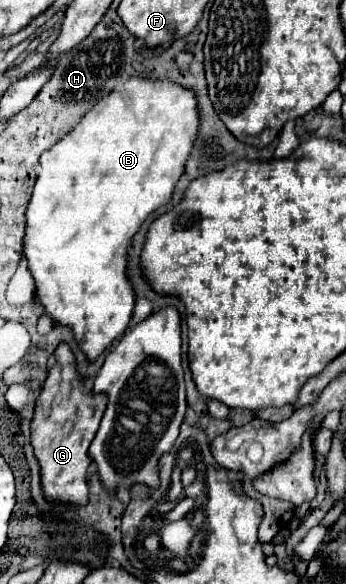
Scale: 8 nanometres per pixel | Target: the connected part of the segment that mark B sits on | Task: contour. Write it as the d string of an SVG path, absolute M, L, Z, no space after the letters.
M127 78L125 84L119 90L111 90L107 96L103 96L83 118L81 122L69 132L65 134L55 146L51 146L49 150L45 150L41 154L41 162L39 162L39 178L35 182L35 190L27 208L27 232L25 232L25 240L23 240L23 254L27 258L31 276L35 278L35 286L37 286L37 298L45 308L45 314L49 314L55 322L69 326L75 332L75 338L81 346L81 350L87 354L89 360L95 360L109 344L113 344L117 338L121 338L121 334L127 330L131 316L133 316L133 306L135 306L135 292L131 286L131 280L127 276L127 248L131 246L133 236L139 232L143 220L155 212L157 208L165 206L171 202L173 190L179 182L179 178L185 172L185 164L187 158L195 146L195 140L199 136L199 128L201 128L201 116L197 110L197 98L195 92L191 88L183 88L181 84L173 82L173 80L153 80L153 78Z

